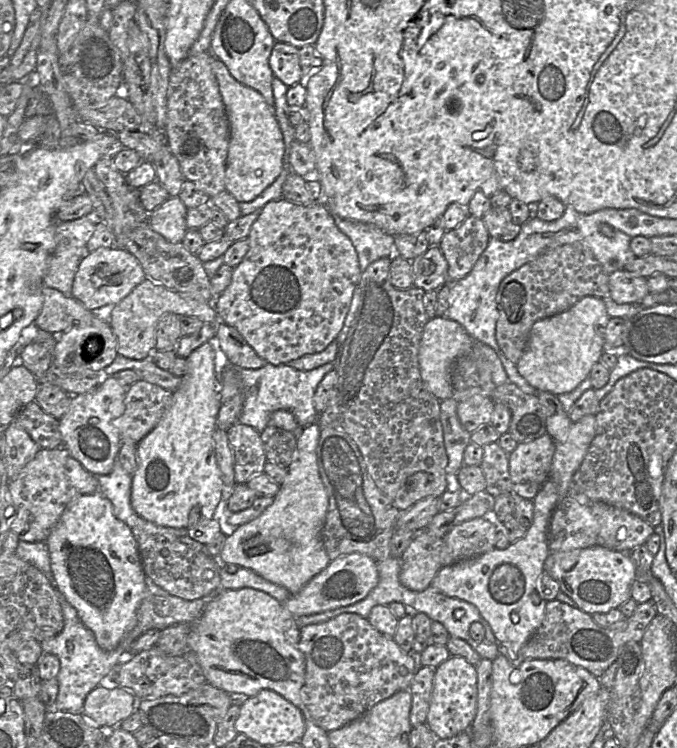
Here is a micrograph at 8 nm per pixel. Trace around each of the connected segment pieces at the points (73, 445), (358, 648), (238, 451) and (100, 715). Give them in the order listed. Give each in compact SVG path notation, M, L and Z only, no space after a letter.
M109 377L96 388L71 395L71 404L59 420L62 446L93 475L107 475L114 466L120 450L120 428L117 421L125 411L126 392L131 385L122 385L115 377Z
M355 613L306 625L299 632L305 656L301 698L313 721L326 732L345 726L380 701L409 689L420 667L413 652L401 650L393 637L385 636Z
M236 423L227 430L234 455L235 483L245 484L260 473L264 473L267 460L261 433L249 425Z
M98 685L86 697L82 715L92 724L104 731L109 731L134 712L134 694L124 688L108 689Z

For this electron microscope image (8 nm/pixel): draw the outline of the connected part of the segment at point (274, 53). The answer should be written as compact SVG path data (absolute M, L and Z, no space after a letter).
M275 42L269 57L269 66L274 77L279 78L288 87L299 83L301 80L299 49L289 43Z

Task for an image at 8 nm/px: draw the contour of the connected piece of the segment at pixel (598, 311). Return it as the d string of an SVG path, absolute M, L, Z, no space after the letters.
M586 296L563 312L537 320L532 325L527 347L516 365L518 372L539 391L554 395L571 392L600 361L604 352L604 329L609 319L603 300Z

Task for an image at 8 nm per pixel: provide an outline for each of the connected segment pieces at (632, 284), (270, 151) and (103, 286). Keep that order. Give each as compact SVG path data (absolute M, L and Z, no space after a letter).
M617 270L608 275L610 298L617 304L639 304L648 295L647 278L628 270Z
M215 57L212 71L219 86L230 129L225 190L239 203L250 202L273 183L284 167L283 135L274 109L258 91L238 82L225 64Z
M117 246L98 248L87 252L75 274L71 297L86 309L99 310L106 305L116 305L125 298L146 275L138 260L127 250Z

